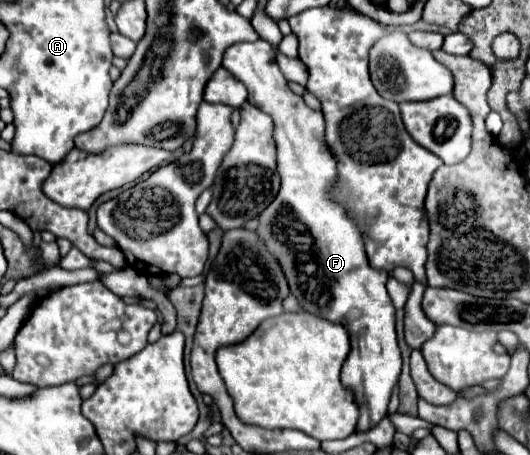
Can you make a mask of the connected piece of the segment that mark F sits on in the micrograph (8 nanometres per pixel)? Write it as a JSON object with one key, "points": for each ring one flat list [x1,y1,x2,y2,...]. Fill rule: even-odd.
{"points":[[266,40,234,44,224,52,222,66,248,88,248,102,274,120,276,162,282,186,272,204,260,214,256,232,280,260,302,310,342,324,348,330,352,348,342,366,340,380,352,390,360,410,356,432,368,432,388,416,388,402,402,368,394,306,386,292,388,274,370,268,358,228,346,218,344,208,330,198,328,188,336,180,336,160,324,142,322,112,310,110,288,88,272,46]]}

